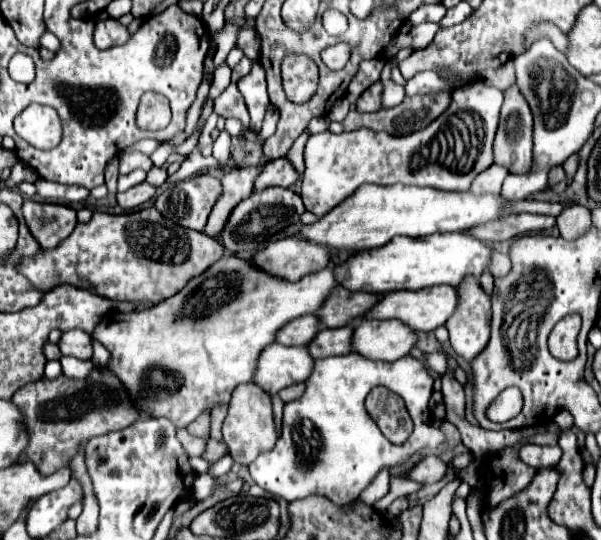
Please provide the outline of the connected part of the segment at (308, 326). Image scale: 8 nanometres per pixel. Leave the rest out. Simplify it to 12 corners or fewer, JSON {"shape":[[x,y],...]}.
{"shape":[[299,316],[281,328],[277,342],[307,346],[321,330],[321,320]]}

